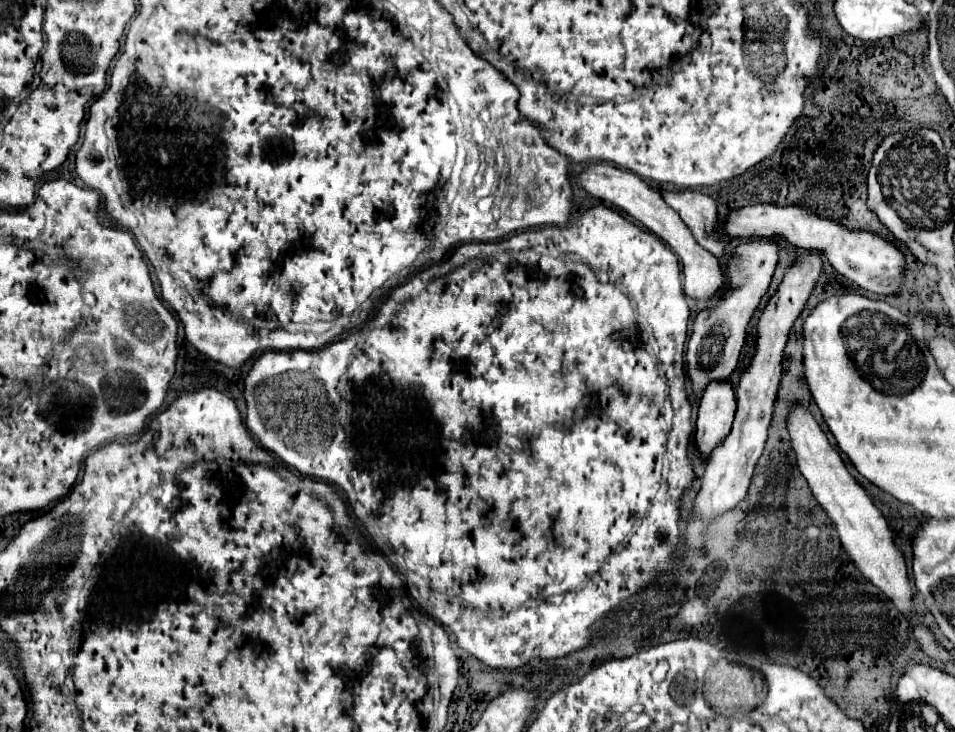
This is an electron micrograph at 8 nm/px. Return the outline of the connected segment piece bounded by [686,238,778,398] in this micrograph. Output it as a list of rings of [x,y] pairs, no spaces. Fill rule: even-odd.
[[[752,238],[750,244],[738,246],[732,250],[732,256],[728,258],[728,264],[724,266],[724,272],[728,274],[730,290],[724,292],[722,298],[714,302],[712,308],[696,316],[694,330],[688,340],[688,350],[686,350],[686,370],[688,372],[686,374],[698,398],[704,394],[710,382],[728,380],[730,374],[736,370],[740,350],[746,342],[748,322],[770,286],[776,262],[778,262],[778,248],[774,240]]]

